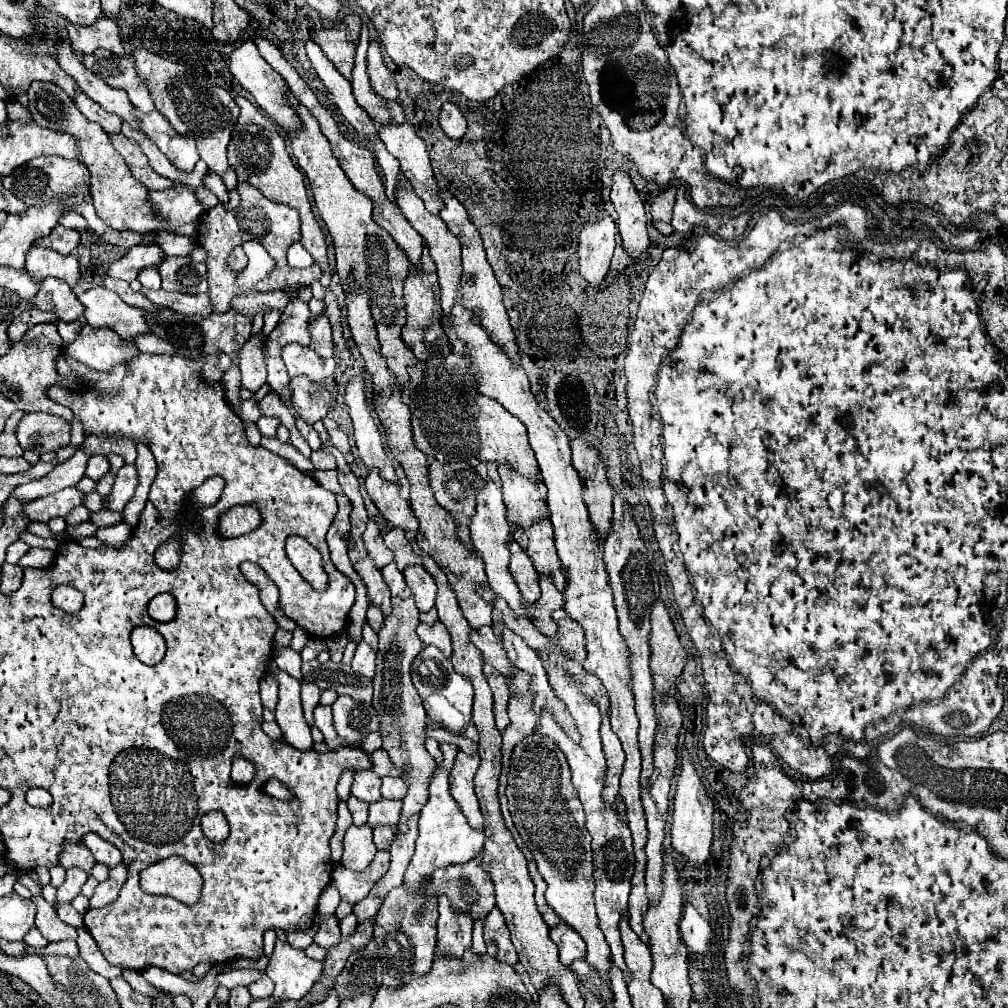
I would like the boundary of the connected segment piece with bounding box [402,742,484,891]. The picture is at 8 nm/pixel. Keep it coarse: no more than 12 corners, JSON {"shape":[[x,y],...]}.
{"shape":[[459,747],[443,761],[420,811],[416,853],[404,887],[418,891],[432,871],[474,859],[484,833],[470,829],[450,797]]}

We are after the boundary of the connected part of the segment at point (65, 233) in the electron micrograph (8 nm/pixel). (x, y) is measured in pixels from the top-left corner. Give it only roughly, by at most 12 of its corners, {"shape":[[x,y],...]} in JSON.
{"shape":[[54,227],[34,245],[70,255],[80,243],[76,229]]}

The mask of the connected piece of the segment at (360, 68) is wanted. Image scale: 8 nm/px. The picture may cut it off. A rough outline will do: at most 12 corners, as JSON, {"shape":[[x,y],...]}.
{"shape":[[362,25],[352,73],[356,103],[380,125],[402,125],[396,101],[382,101],[366,73],[368,29]]}

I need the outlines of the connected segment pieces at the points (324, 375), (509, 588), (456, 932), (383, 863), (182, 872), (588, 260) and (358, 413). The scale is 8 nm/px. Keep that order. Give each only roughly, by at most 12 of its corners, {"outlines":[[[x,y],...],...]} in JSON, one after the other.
{"outlines":[[[290,343],[282,359],[290,377],[306,375],[314,383],[328,379],[334,359]],[[492,479],[476,497],[470,533],[492,591],[518,617],[526,605],[508,571],[506,507]],[[438,899],[438,957],[460,959],[472,921]],[[378,851],[366,871],[337,864],[331,884],[348,903],[362,901],[388,871],[390,853]],[[180,855],[140,873],[150,895],[200,899],[202,877]],[[608,215],[580,231],[580,275],[598,287],[608,275],[616,223]],[[362,377],[348,383],[346,405],[362,463],[398,483]]]}

